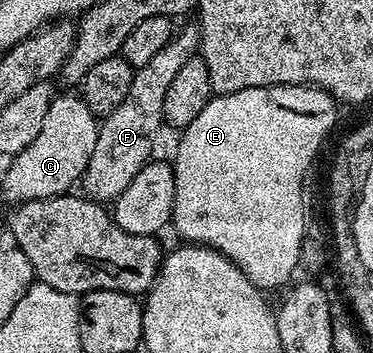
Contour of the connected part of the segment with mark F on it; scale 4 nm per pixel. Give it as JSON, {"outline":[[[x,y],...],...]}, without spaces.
{"outline":[[[191,25],[182,30],[183,27],[172,37],[169,44],[165,44],[165,48],[161,48],[161,52],[157,52],[157,56],[153,56],[153,60],[149,60],[149,64],[135,70],[125,100],[121,100],[121,104],[117,104],[117,108],[113,108],[113,112],[106,115],[98,123],[97,142],[93,147],[93,154],[89,160],[88,168],[81,179],[82,193],[86,197],[94,198],[100,204],[114,203],[115,198],[121,196],[121,192],[125,192],[125,188],[129,188],[133,176],[137,176],[137,172],[141,172],[141,168],[146,162],[152,161],[154,154],[151,153],[155,150],[155,141],[158,140],[159,133],[165,130],[163,121],[165,92],[169,92],[169,84],[173,84],[177,72],[181,72],[181,64],[185,64],[185,60],[192,58],[196,51],[199,50],[200,36],[198,29]]]}

